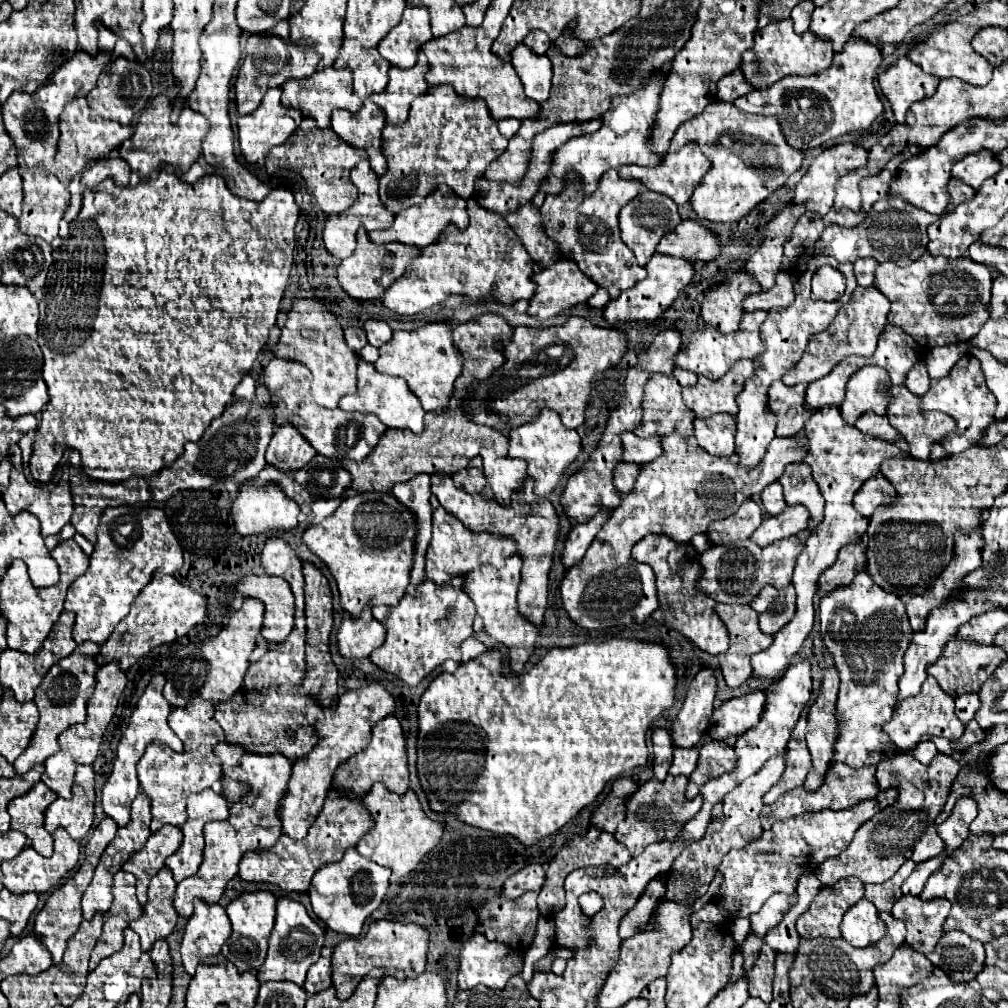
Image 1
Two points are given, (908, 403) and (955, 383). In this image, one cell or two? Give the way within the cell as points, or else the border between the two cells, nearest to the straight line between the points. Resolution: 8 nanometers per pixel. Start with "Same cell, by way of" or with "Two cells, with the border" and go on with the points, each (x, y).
Two cells, with the border (922, 397), (919, 409), (923, 409), (924, 412), (944, 412), (944, 414), (949, 414), (957, 420), (956, 433), (949, 435), (947, 439), (941, 442)

